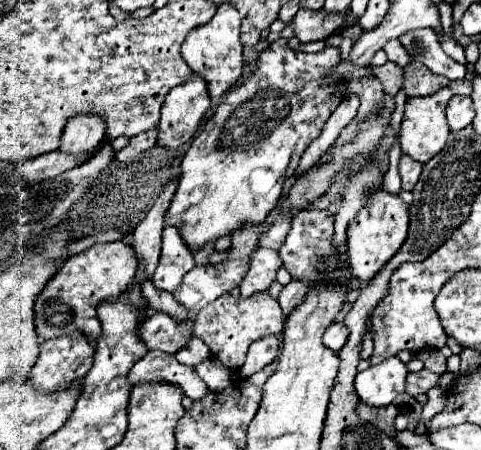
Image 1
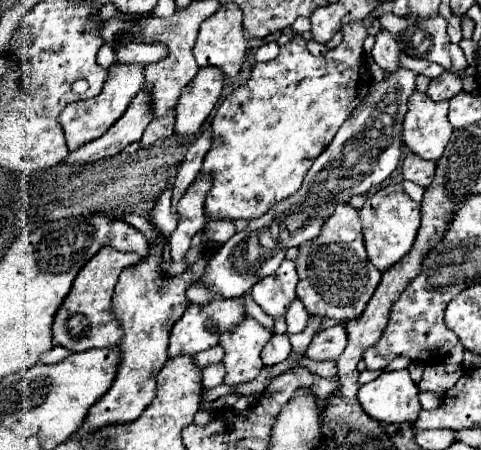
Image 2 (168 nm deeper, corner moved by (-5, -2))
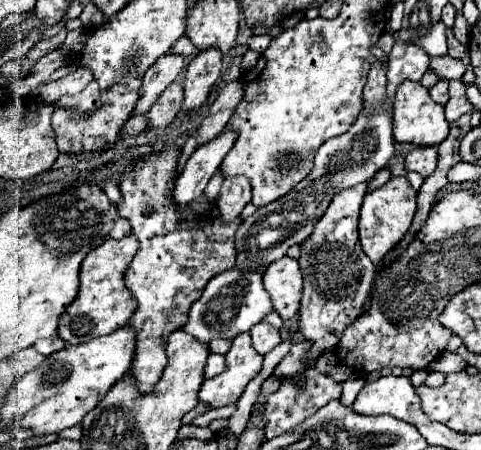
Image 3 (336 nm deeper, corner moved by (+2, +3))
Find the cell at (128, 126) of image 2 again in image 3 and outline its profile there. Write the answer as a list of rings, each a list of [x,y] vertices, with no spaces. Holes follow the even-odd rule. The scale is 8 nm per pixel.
[[[163,55],[159,57],[145,73],[141,89],[139,89],[139,99],[131,111],[131,117],[145,115],[149,113],[151,105],[157,101],[157,97],[177,79],[179,71],[183,69],[183,57],[181,55]]]

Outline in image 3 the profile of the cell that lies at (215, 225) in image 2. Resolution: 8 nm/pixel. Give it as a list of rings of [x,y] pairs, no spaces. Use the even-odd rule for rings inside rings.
[[[245,177],[225,179],[219,191],[219,197],[217,197],[221,219],[225,219],[225,223],[231,223],[231,219],[237,219],[241,209],[249,201],[251,201],[251,185]]]

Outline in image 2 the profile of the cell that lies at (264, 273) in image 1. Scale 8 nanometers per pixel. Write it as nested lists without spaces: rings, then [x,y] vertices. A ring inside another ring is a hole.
[[[284,260],[276,272],[276,276],[268,276],[260,280],[252,288],[254,302],[270,316],[280,318],[286,314],[288,306],[296,298],[296,284],[298,284],[298,272],[296,264],[290,260]]]

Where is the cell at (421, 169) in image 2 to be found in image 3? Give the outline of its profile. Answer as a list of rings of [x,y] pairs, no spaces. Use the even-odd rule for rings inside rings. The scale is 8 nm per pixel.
[[[415,147],[405,155],[405,169],[429,177],[437,165],[437,147]]]

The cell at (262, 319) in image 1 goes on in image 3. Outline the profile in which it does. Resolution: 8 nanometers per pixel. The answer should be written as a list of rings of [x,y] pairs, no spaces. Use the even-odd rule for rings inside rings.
[[[241,333],[231,341],[231,349],[225,355],[225,371],[213,379],[205,379],[199,391],[199,401],[211,407],[223,407],[237,401],[245,385],[261,371],[263,357],[251,347],[249,333]]]

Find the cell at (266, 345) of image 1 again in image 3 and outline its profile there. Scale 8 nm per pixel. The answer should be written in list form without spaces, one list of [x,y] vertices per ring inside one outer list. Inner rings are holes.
[[[257,323],[251,327],[251,341],[253,341],[253,347],[259,355],[267,355],[271,353],[279,343],[281,343],[281,335],[279,331],[273,327],[273,325],[267,325],[267,323]]]

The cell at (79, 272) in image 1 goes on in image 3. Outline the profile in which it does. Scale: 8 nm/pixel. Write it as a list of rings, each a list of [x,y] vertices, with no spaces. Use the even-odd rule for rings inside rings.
[[[133,235],[125,239],[107,239],[103,245],[95,247],[81,263],[79,271],[79,293],[69,303],[59,319],[59,337],[71,345],[91,341],[101,335],[109,335],[127,325],[129,317],[133,315],[135,299],[129,295],[129,289],[123,283],[123,273],[127,263],[133,259],[137,251],[137,239]]]

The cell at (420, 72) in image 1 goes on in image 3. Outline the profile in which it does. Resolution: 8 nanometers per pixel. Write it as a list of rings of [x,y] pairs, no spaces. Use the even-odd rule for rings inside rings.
[[[439,79],[431,89],[431,99],[433,101],[437,101],[437,103],[441,103],[441,105],[445,105],[447,103],[447,81],[445,79]]]

